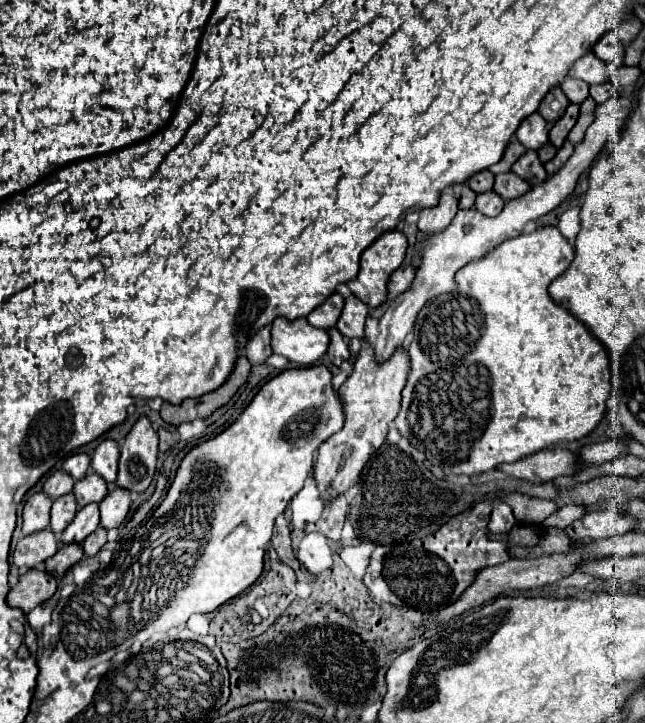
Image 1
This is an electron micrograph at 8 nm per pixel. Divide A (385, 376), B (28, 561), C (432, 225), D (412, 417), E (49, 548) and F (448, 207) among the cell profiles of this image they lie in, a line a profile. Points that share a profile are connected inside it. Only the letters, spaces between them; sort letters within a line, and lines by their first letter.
A
B E
C F
D

